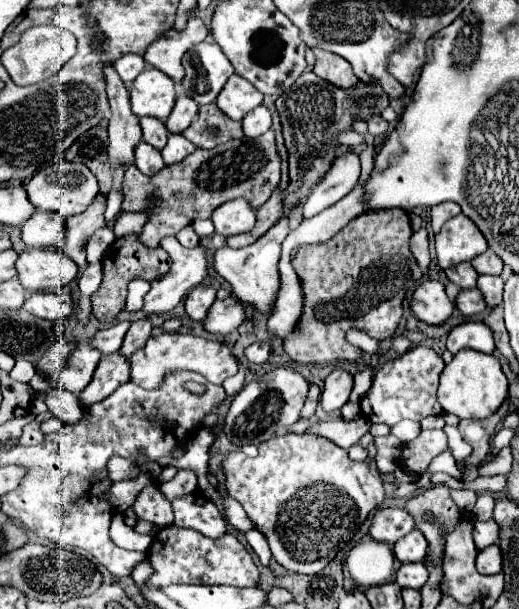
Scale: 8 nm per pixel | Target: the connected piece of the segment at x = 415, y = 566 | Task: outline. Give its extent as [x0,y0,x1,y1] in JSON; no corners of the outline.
[397,562,429,590]

